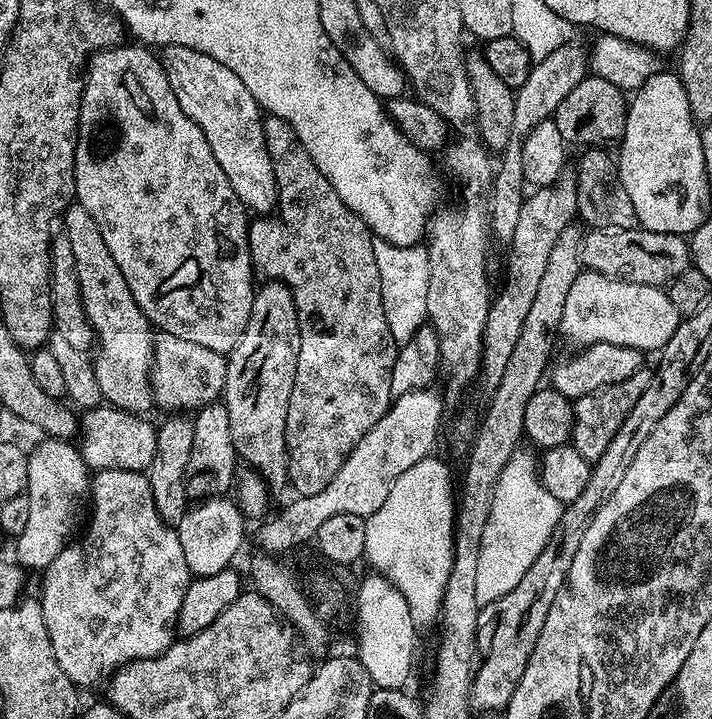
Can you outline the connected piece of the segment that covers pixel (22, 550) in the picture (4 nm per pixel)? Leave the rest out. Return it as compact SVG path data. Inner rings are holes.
M41 439L42 442L36 449L31 449L28 458L28 486L26 495L30 502L30 518L26 521L26 527L22 529L22 534L15 537L16 556L15 563L25 569L37 568L43 570L48 564L58 558L58 554L68 547L73 539L72 531L76 528L76 523L80 520L80 511L85 511L86 501L90 496L90 469L80 454L80 449L75 443L67 439Z

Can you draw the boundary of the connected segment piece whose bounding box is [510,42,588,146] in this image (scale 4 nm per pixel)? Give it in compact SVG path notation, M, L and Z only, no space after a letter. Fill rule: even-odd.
M569 42L548 54L546 58L535 61L530 76L526 78L515 93L514 119L511 122L510 139L516 140L516 146L523 146L525 138L539 122L549 120L561 104L581 80L588 74L588 54L582 47Z

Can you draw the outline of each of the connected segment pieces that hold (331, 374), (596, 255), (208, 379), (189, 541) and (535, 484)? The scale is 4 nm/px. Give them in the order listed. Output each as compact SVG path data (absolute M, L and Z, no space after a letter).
M268 116L264 120L266 148L273 160L277 180L274 214L256 218L248 225L248 245L255 275L278 280L294 294L298 310L300 349L298 370L294 374L294 390L286 410L286 450L288 451L288 484L295 495L310 496L326 489L347 456L391 407L390 374L398 345L386 326L386 310L382 306L382 278L374 258L374 239L362 222L330 186L330 182L314 166L310 154L298 142L294 130L285 120Z
M642 227L635 228L613 228L611 230L607 228L596 228L589 231L587 235L583 237L580 244L580 263L587 271L597 272L603 276L608 276L611 280L625 280L628 284L645 284L646 286L654 286L659 288L661 286L667 286L672 283L674 278L678 278L678 274L682 274L692 264L692 253L690 251L690 244L683 236L675 236L674 234L662 234L661 232L651 232Z
M160 332L155 337L152 350L152 399L155 407L168 408L172 414L192 414L206 407L207 404L215 404L223 397L226 386L226 370L228 361L221 353L214 350L206 350L206 346L198 346L198 342L186 342L186 338L174 338L174 334Z
M208 497L193 505L176 525L186 564L193 575L218 573L234 561L244 538L245 519L239 507L225 497Z
M523 450L515 451L494 486L493 505L482 533L481 549L478 550L476 588L480 606L509 594L525 577L526 570L552 540L561 507L560 500L546 490L539 478L537 457Z

